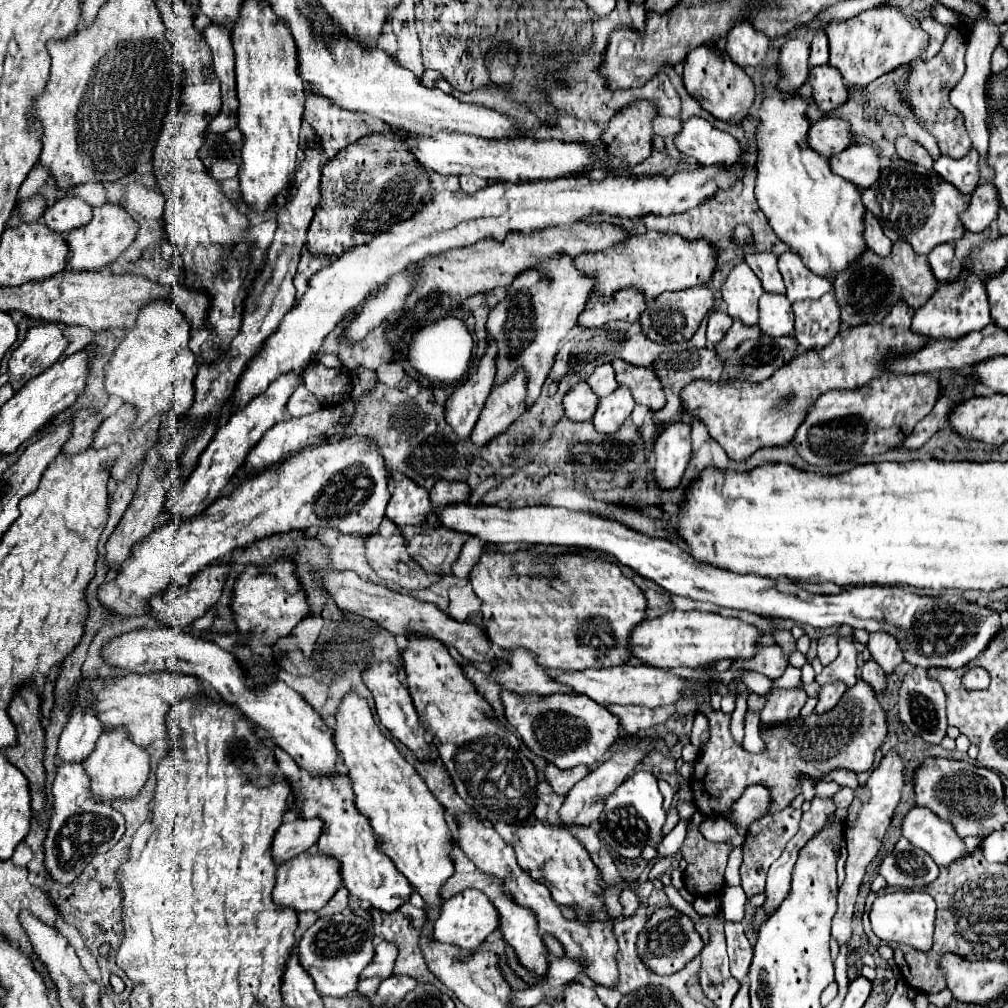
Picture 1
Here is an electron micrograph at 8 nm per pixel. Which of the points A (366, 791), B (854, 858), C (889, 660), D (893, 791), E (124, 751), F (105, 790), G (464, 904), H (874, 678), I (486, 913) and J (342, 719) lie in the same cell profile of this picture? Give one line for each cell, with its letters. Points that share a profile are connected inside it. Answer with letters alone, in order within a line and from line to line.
A J
B D
C
E F
G I
H

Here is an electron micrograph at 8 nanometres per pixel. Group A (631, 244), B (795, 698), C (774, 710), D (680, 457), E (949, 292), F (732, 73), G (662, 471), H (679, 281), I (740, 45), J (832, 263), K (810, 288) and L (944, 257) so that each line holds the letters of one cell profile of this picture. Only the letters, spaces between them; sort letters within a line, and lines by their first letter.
A H
B C
D G
E
F
I
J
K
L

